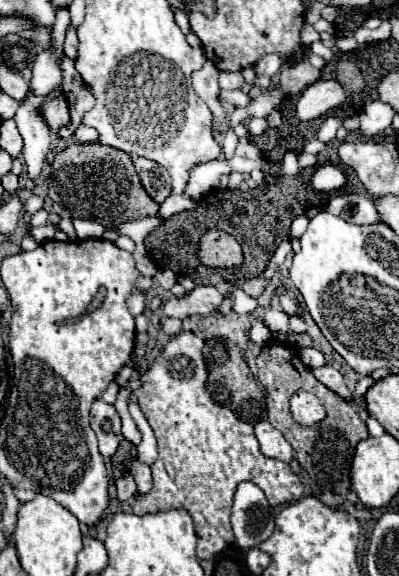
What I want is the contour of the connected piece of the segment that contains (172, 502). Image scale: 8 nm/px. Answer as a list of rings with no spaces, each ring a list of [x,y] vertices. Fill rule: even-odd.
[[[181,330],[171,338],[153,366],[145,372],[139,390],[139,406],[159,444],[159,460],[151,466],[153,490],[139,496],[133,514],[145,516],[183,508],[191,514],[197,534],[197,558],[207,560],[221,554],[233,542],[229,524],[233,494],[239,482],[249,480],[263,488],[271,506],[301,498],[303,484],[287,462],[261,454],[253,426],[241,422],[229,408],[215,404],[205,388],[207,368],[203,360],[203,338]]]

